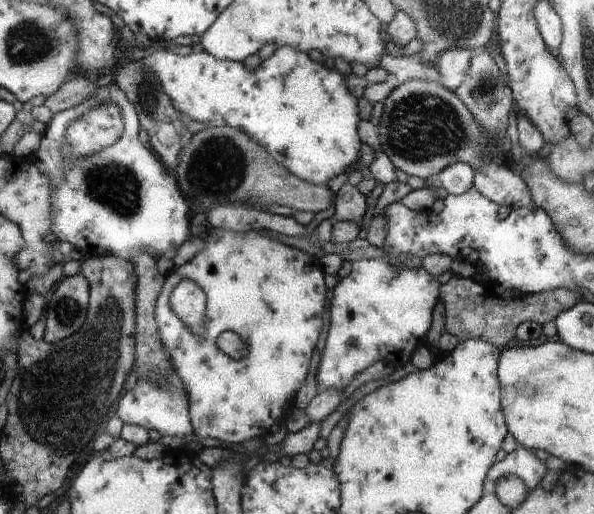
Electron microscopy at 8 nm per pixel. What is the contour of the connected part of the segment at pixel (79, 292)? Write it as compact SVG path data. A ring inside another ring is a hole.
M83 274L65 277L45 307L43 340L60 343L83 328L89 306L90 288Z

